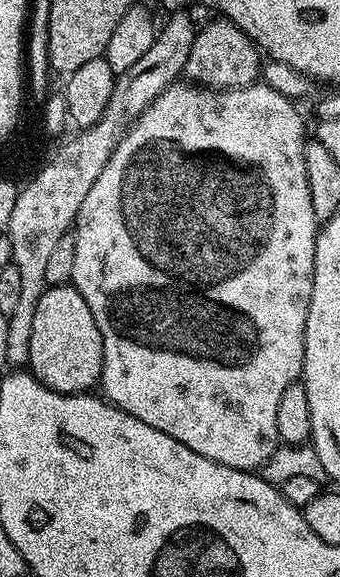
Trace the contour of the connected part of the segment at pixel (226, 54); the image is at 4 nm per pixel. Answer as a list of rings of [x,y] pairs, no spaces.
[[[213,18],[210,24],[201,24],[196,29],[194,45],[188,55],[187,64],[184,68],[184,79],[203,88],[242,88],[248,84],[258,83],[262,75],[263,53],[252,38],[239,26],[235,26],[231,21],[224,18]]]

